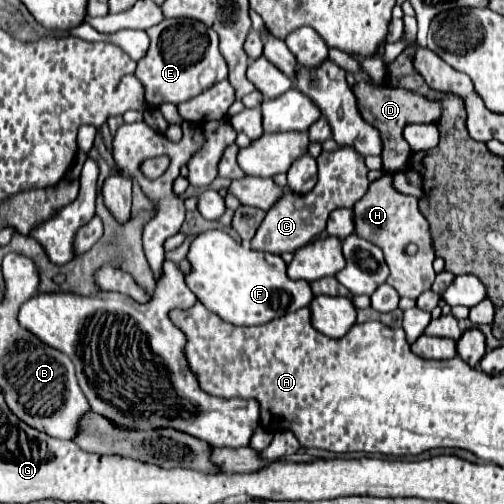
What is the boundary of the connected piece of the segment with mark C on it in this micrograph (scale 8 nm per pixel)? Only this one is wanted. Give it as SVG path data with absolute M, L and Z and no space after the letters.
M339 146L333 152L323 150L317 158L319 166L319 180L315 188L307 194L295 194L289 186L283 190L283 196L267 210L265 220L257 228L255 238L251 240L253 250L271 252L271 254L283 254L293 252L299 246L309 244L315 236L325 232L325 224L329 214L335 208L351 208L367 190L367 166L363 156L349 146Z

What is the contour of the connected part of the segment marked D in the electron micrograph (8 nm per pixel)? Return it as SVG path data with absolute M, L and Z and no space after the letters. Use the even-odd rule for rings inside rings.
M357 82L353 92L357 96L357 106L359 106L361 116L381 132L383 170L385 172L403 172L411 158L411 148L403 138L403 128L407 124L415 124L415 122L437 122L437 118L441 116L441 104L427 100L425 96L405 90L405 88L385 86L385 90L377 90L377 88L369 86L367 82Z

